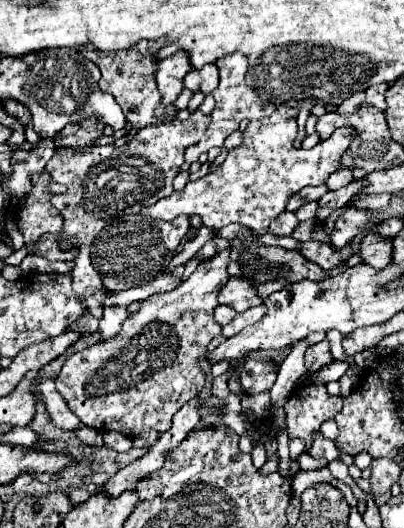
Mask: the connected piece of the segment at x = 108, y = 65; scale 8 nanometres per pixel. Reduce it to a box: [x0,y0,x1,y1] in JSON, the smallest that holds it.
[81,38,177,128]

